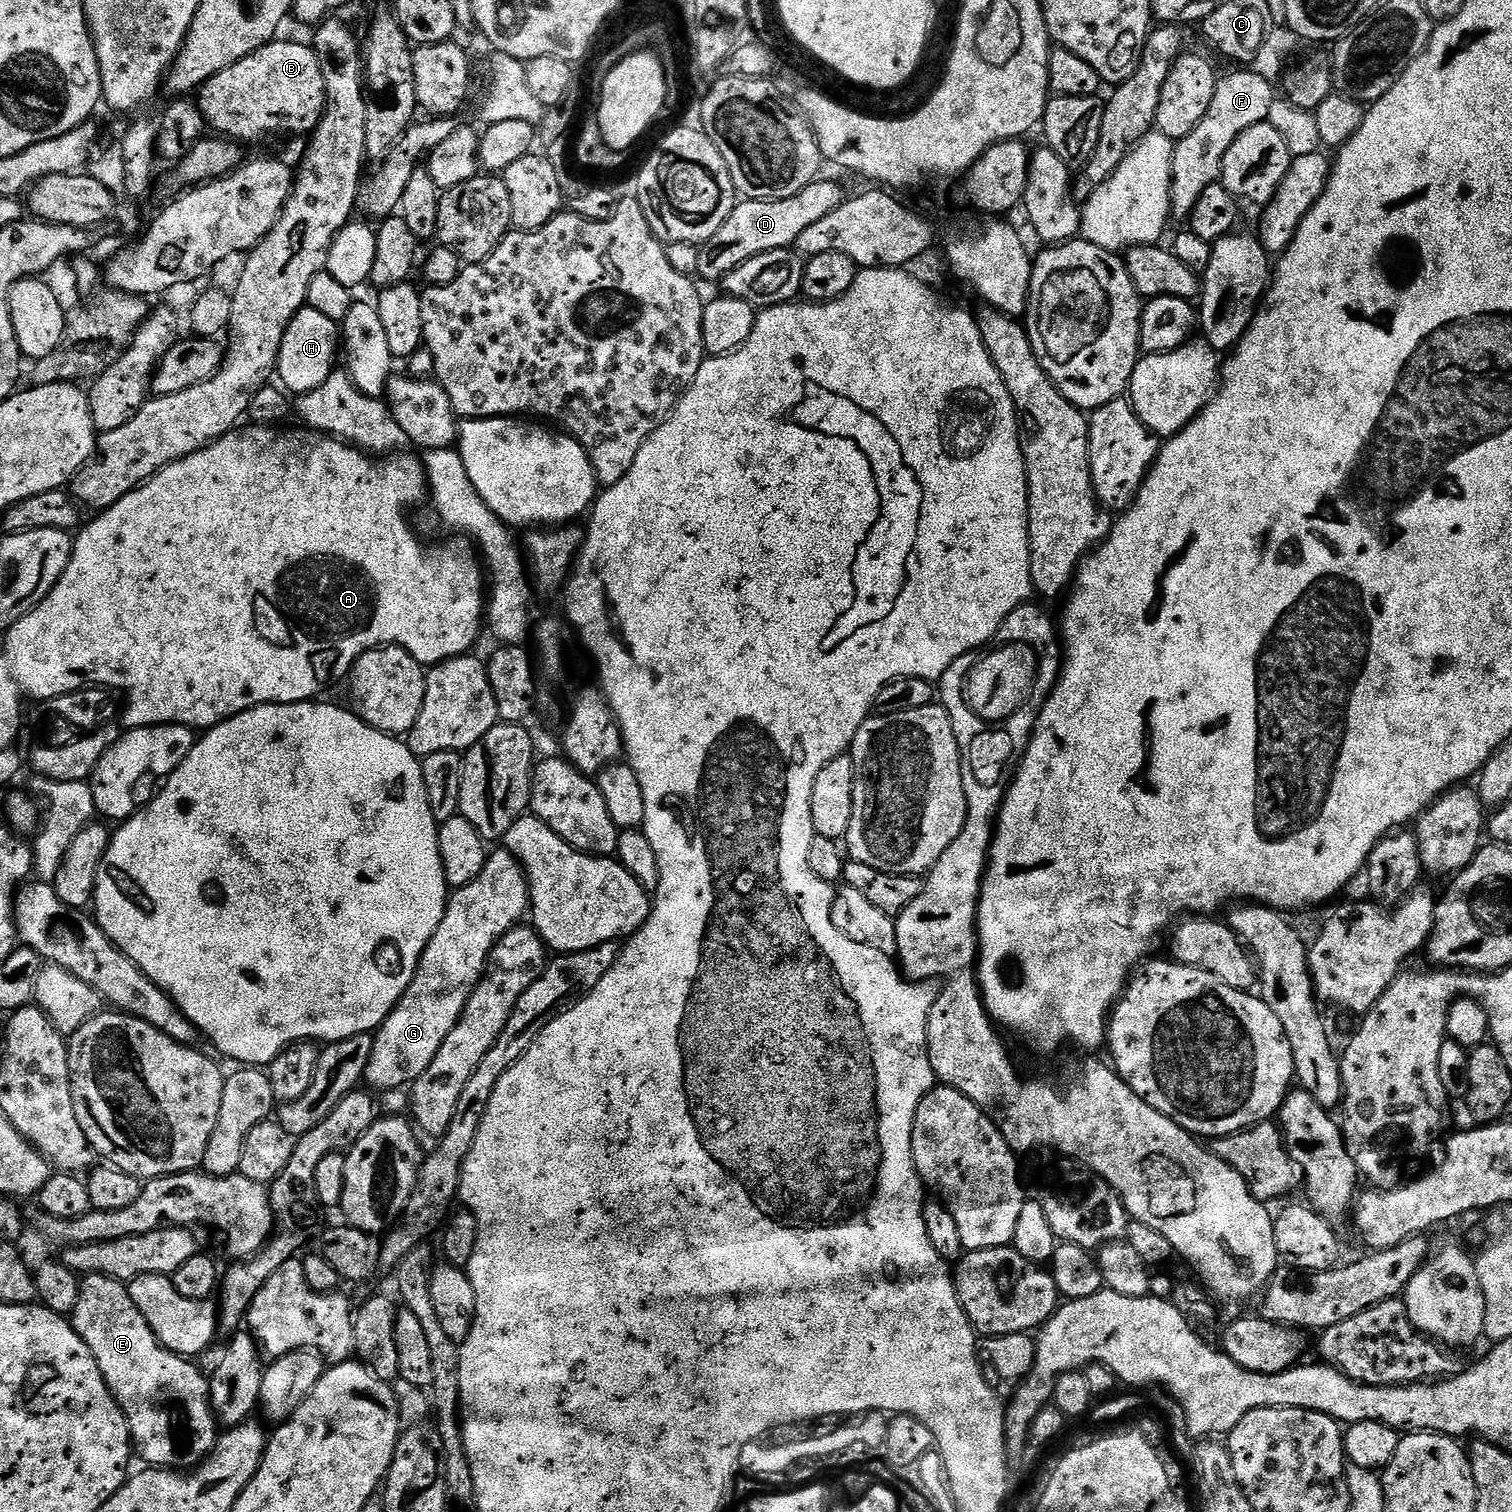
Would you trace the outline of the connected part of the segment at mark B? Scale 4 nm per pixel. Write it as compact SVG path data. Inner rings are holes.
M278 38L208 80L199 89L196 101L211 129L239 143L256 142L268 134L306 136L316 128L324 112L325 78L311 45Z

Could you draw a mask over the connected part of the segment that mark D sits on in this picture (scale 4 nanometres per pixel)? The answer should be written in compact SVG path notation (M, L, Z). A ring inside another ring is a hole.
M817 178L807 184L798 194L781 200L749 200L741 199L736 209L722 222L718 234L710 238L708 243L700 248L699 275L708 280L723 281L724 277L734 271L742 262L754 258L758 254L766 254L770 250L790 248L795 245L798 234L807 230L813 222L826 218L846 199L843 192L832 180Z

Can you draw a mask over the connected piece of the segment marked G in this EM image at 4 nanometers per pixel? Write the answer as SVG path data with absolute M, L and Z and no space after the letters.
M489 851L486 866L482 866L482 874L478 874L474 882L449 895L442 922L438 930L434 930L434 938L430 938L406 994L374 1033L370 1062L364 1071L369 1089L381 1088L388 1092L403 1084L415 1084L426 1066L434 1062L438 1046L446 1042L446 1034L454 1030L464 1013L466 1002L488 967L492 947L511 928L517 927L523 916L525 919L530 897L524 867L512 852L499 851Z

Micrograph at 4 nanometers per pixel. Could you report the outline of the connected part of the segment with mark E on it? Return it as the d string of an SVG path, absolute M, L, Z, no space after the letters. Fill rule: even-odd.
M85 1275L80 1285L78 1306L72 1311L70 1323L82 1342L86 1342L90 1354L94 1354L106 1386L124 1411L135 1451L145 1460L143 1463L169 1470L192 1470L203 1464L216 1448L218 1439L218 1421L208 1390L209 1377L205 1373L203 1376L192 1365L195 1363L191 1359L175 1356L160 1346L146 1318L142 1318L138 1306L134 1306L127 1283L112 1276Z

